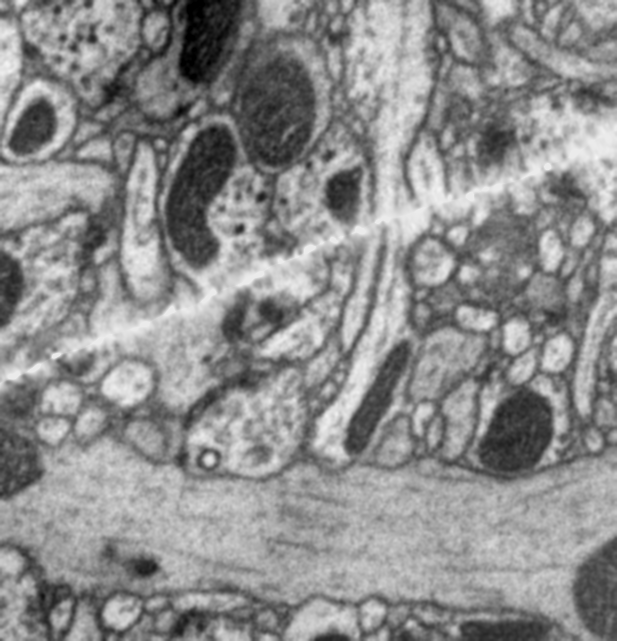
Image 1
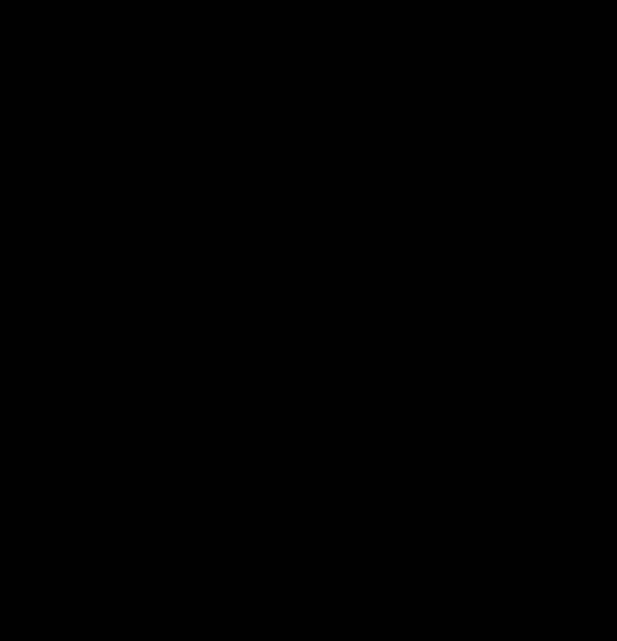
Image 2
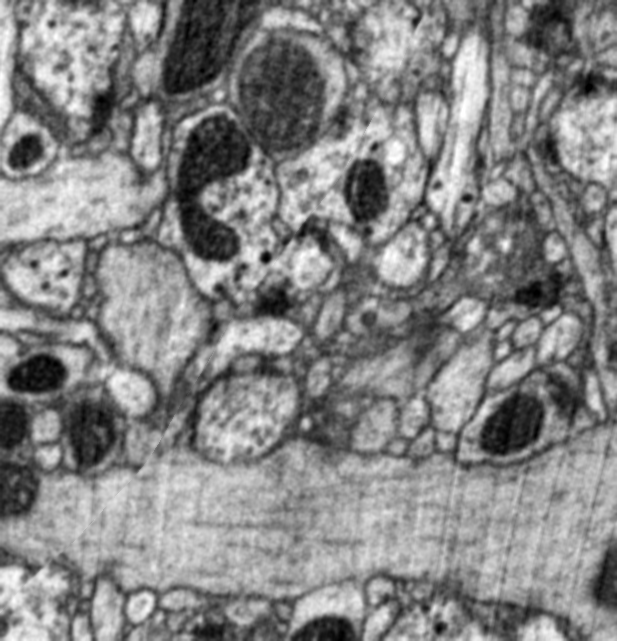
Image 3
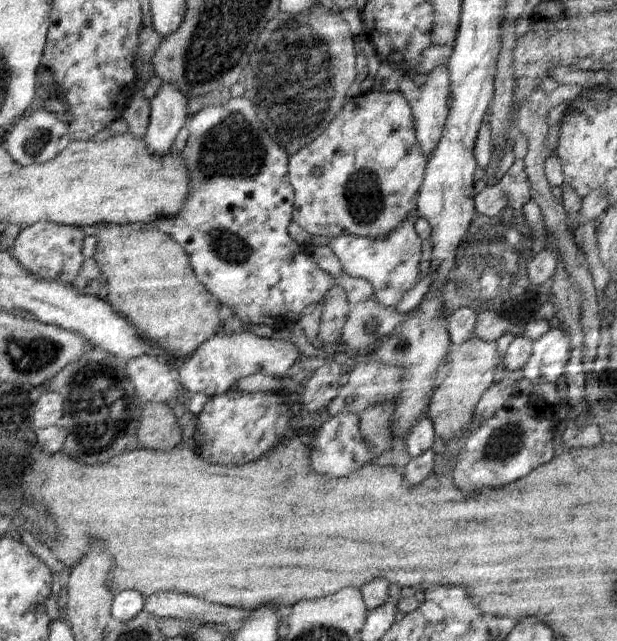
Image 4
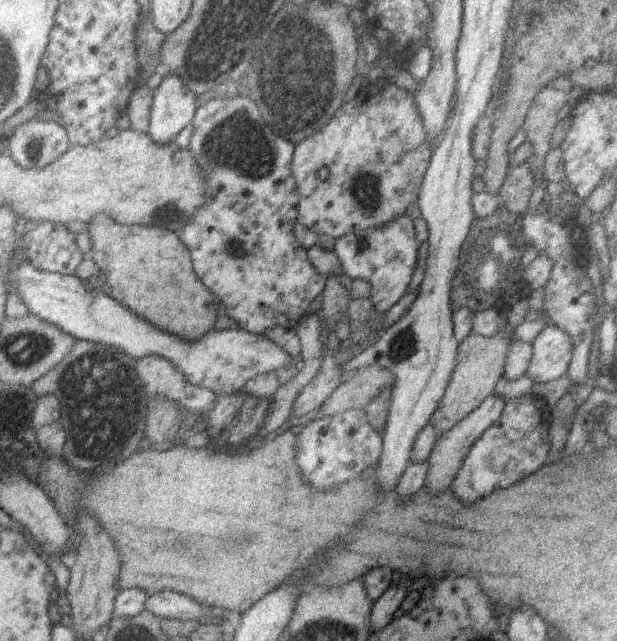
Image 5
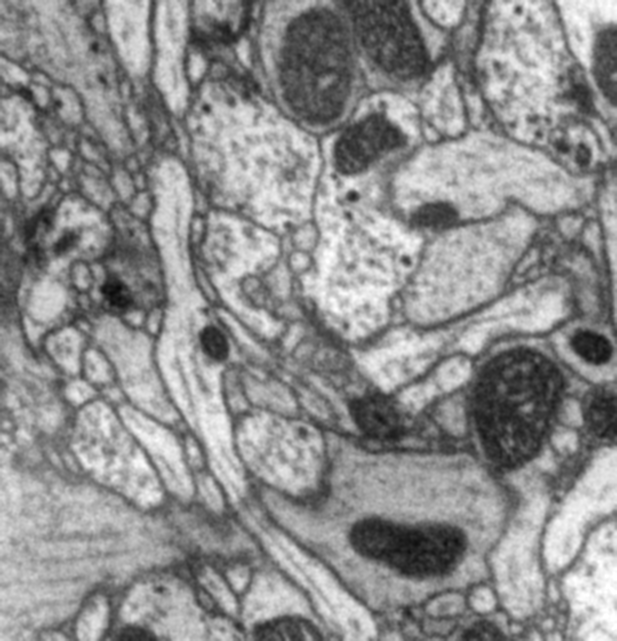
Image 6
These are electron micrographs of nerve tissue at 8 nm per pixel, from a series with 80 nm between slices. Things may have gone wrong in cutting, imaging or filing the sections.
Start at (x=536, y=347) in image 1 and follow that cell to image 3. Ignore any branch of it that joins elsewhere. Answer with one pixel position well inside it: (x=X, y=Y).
(x=519, y=365)

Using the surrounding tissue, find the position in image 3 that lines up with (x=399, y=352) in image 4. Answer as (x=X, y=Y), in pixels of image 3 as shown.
(x=396, y=344)

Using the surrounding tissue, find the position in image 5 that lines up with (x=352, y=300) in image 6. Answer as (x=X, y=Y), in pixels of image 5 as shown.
(x=264, y=300)

